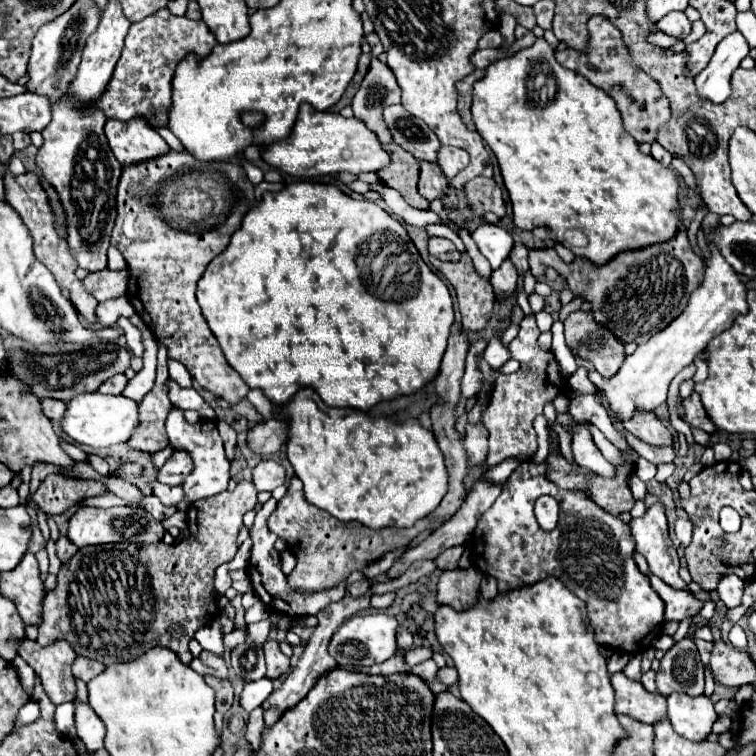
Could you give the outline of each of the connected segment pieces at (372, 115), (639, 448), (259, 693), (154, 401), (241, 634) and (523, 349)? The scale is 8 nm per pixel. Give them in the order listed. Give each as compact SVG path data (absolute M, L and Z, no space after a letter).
M373 57L371 59L371 67L369 67L369 71L367 71L367 75L365 75L365 79L363 79L363 83L361 83L361 87L359 87L359 91L357 91L351 107L353 107L355 117L361 119L361 121L365 121L367 129L371 129L373 133L377 133L377 137L379 137L379 141L383 145L391 143L391 133L389 133L389 129L387 129L381 113L383 113L383 109L387 105L395 105L399 101L401 101L401 89L397 85L397 79L395 79L393 71L389 69L387 63L381 63L377 57Z
M628 431L623 432L623 436L627 440L627 443L641 455L645 457L649 463L653 465L661 465L661 463L673 463L675 459L675 451L673 447L651 447L639 439L635 439L635 436Z
M259 679L259 681L251 681L243 687L239 703L243 707L245 713L251 713L253 709L257 709L273 691L273 683L269 679Z
M157 341L157 381L149 395L139 405L139 425L135 427L135 433L129 437L127 445L137 451L161 451L167 447L167 433L165 433L165 417L171 411L171 401L167 397L167 349L163 343Z
M239 627L239 629L235 629L233 633L229 633L229 635L225 635L225 647L229 647L229 649L233 649L235 645L239 645L239 643L243 643L243 639L245 639L245 627Z
M531 315L521 321L519 335L509 343L511 357L521 363L521 369L513 375L497 377L489 407L483 415L483 423L489 429L489 469L505 459L527 461L537 453L537 435L533 430L533 419L543 411L545 401L553 401L557 395L561 395L561 385L567 383L567 379L561 375L559 361L553 357L553 353L543 351L537 345L539 335L541 331L537 329L535 317Z

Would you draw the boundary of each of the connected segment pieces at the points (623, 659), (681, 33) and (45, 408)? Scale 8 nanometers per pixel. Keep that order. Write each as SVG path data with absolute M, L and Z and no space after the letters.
M615 651L615 653L611 655L611 659L607 661L607 669L609 669L609 673L617 673L617 671L621 671L621 669L627 665L627 661L629 661L629 655L627 655L627 653L619 653L619 651Z
M675 11L675 13L667 13L667 17L663 17L663 21L657 23L657 29L671 37L683 39L691 33L691 21L685 17L685 13Z
M41 399L41 411L47 419L53 419L53 421L59 421L59 417L63 417L63 411L65 409L65 403L63 401L57 401L57 399Z

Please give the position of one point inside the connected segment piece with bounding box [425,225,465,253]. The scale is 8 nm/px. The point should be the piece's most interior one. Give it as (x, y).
(433, 230)

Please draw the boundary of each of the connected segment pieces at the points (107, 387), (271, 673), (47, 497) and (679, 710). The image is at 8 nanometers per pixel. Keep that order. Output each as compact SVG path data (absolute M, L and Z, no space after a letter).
M121 373L121 375L115 375L111 379L107 379L101 387L99 387L99 393L107 393L107 395L119 395L123 391L123 387L127 385L127 377Z
M269 639L265 643L265 659L267 659L267 673L265 677L269 677L271 681L283 677L289 671L289 657L285 657L279 649L279 643Z
M47 475L39 489L33 495L33 501L47 515L61 515L73 505L81 503L87 497L97 497L105 493L105 485L101 481L87 479L69 479L63 475Z
M673 693L669 699L669 721L673 729L689 741L705 741L711 735L711 727L717 721L711 699L705 695L689 697L685 693Z

